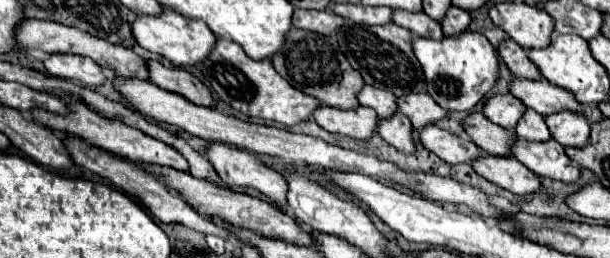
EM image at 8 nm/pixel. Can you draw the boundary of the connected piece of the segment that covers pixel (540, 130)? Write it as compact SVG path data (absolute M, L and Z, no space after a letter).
M527 110L523 114L523 118L519 120L515 134L529 140L529 142L547 142L553 136L549 134L549 128L545 126L545 120L541 114L537 114L535 110Z

